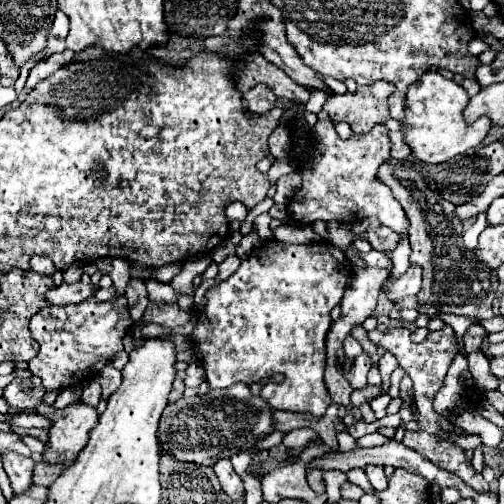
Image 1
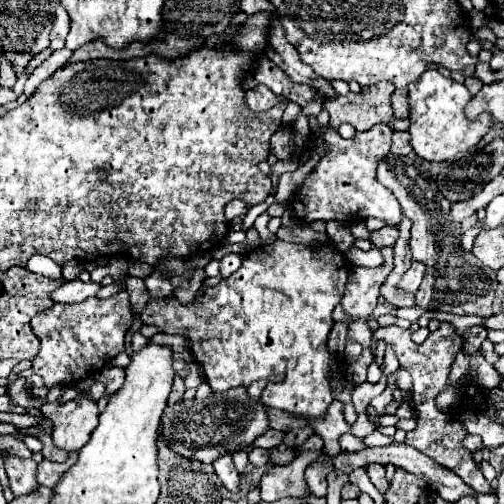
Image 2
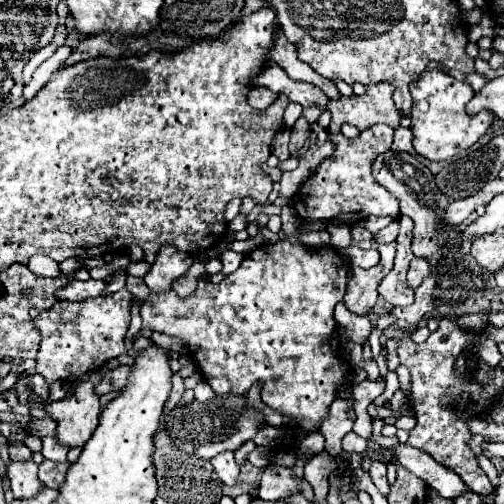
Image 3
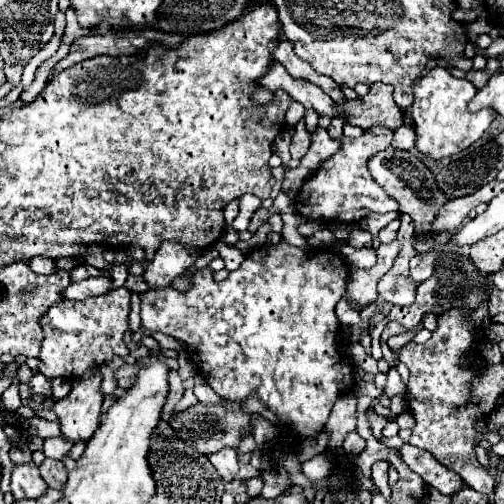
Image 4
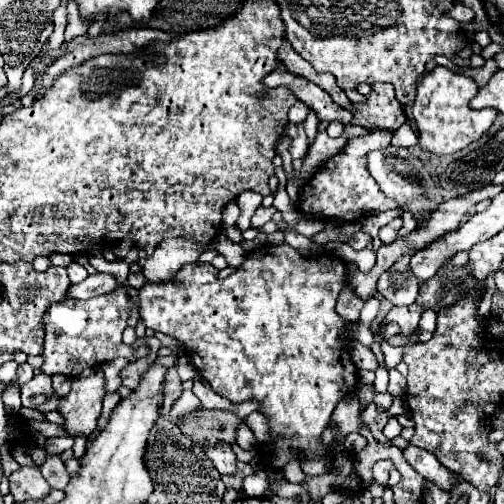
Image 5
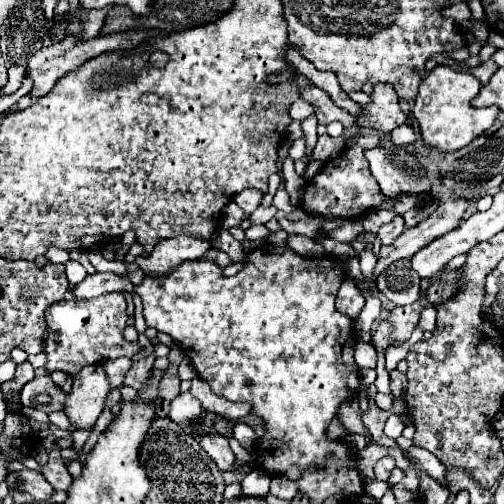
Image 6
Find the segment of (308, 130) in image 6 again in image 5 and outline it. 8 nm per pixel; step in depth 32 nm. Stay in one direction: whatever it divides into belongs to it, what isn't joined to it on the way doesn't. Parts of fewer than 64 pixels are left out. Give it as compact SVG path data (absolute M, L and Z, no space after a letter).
M310 110L310 114L306 116L306 120L304 120L304 130L306 130L306 134L308 134L308 140L314 142L316 132L318 132L318 116L316 116L314 110Z

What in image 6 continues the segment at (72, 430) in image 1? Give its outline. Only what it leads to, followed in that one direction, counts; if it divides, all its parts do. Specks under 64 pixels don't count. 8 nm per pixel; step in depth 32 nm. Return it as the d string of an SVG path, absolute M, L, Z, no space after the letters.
M92 364L88 368L82 368L82 372L74 376L72 390L64 402L64 414L68 416L70 424L76 430L94 428L108 392L110 386L102 366Z

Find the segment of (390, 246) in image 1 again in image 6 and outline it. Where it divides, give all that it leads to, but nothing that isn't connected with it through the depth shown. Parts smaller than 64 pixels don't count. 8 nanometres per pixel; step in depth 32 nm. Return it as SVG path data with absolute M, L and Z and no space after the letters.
M396 216L390 224L384 224L380 230L378 230L378 238L382 240L382 244L392 244L404 230L404 218L402 216Z

